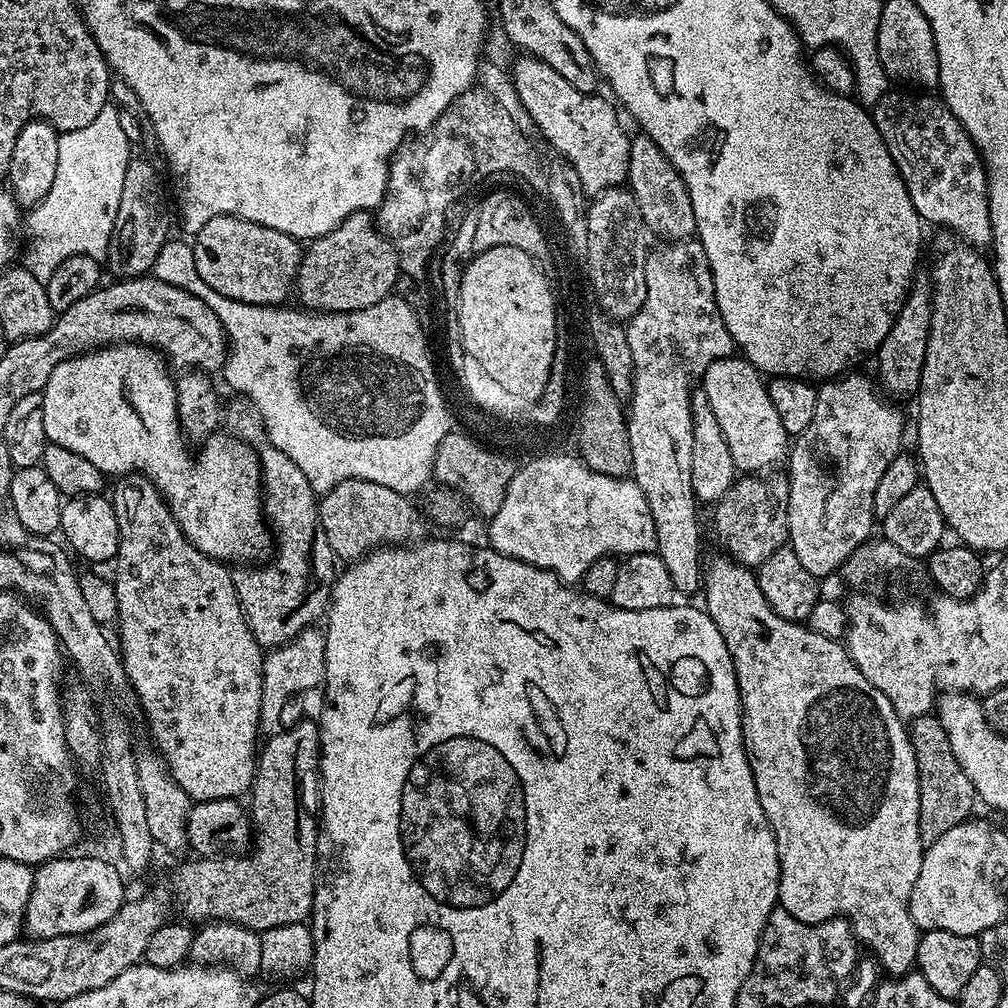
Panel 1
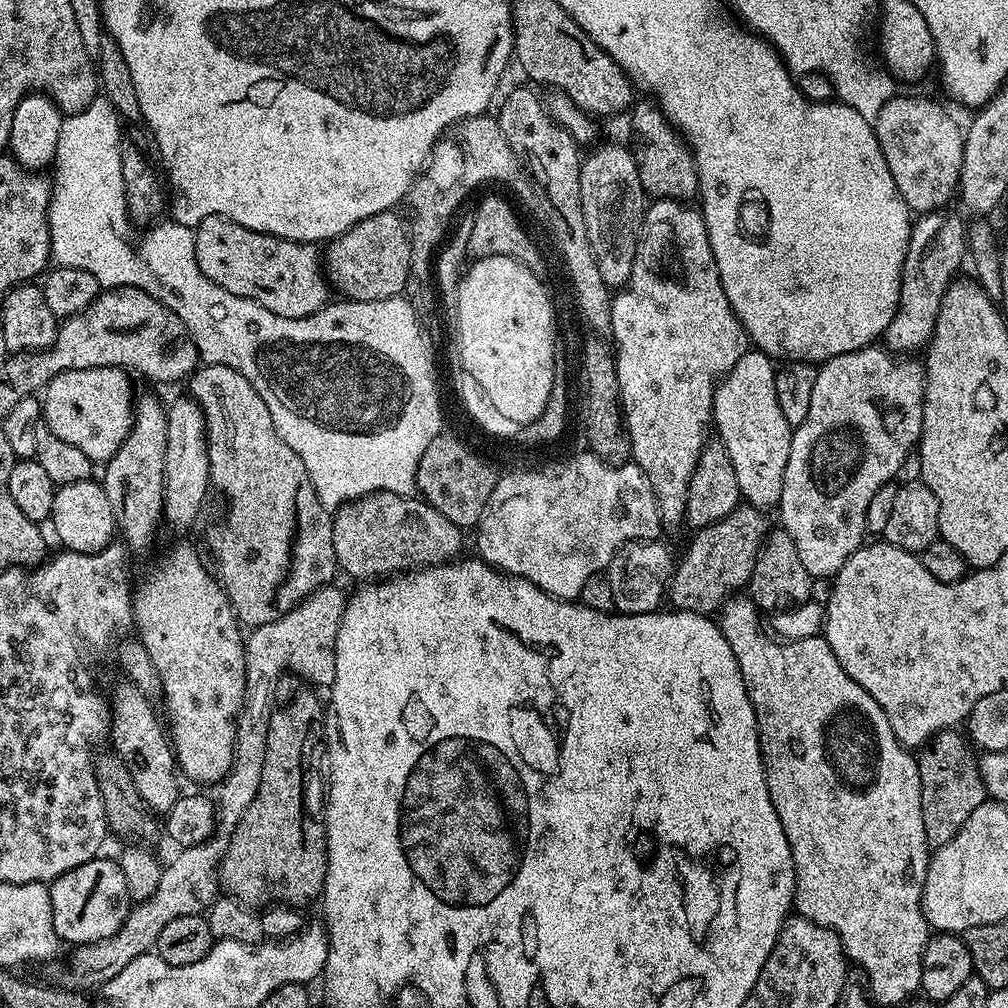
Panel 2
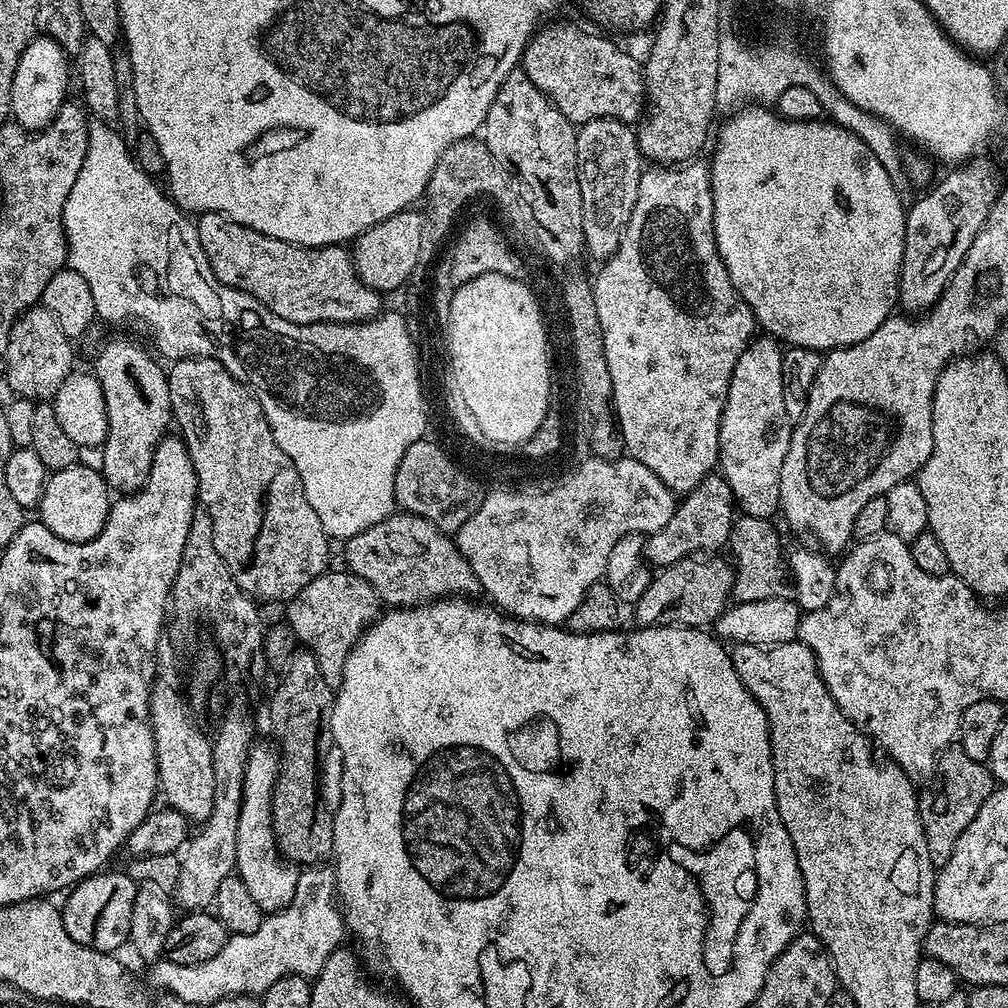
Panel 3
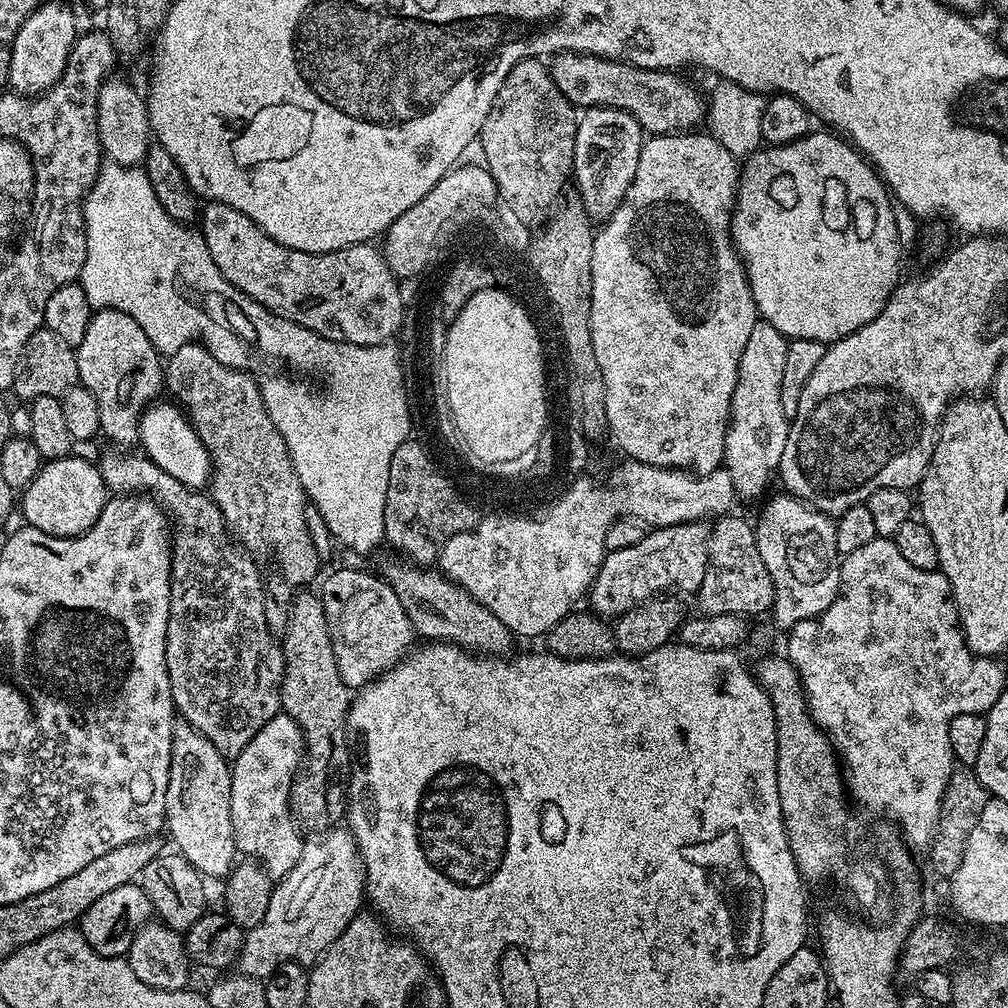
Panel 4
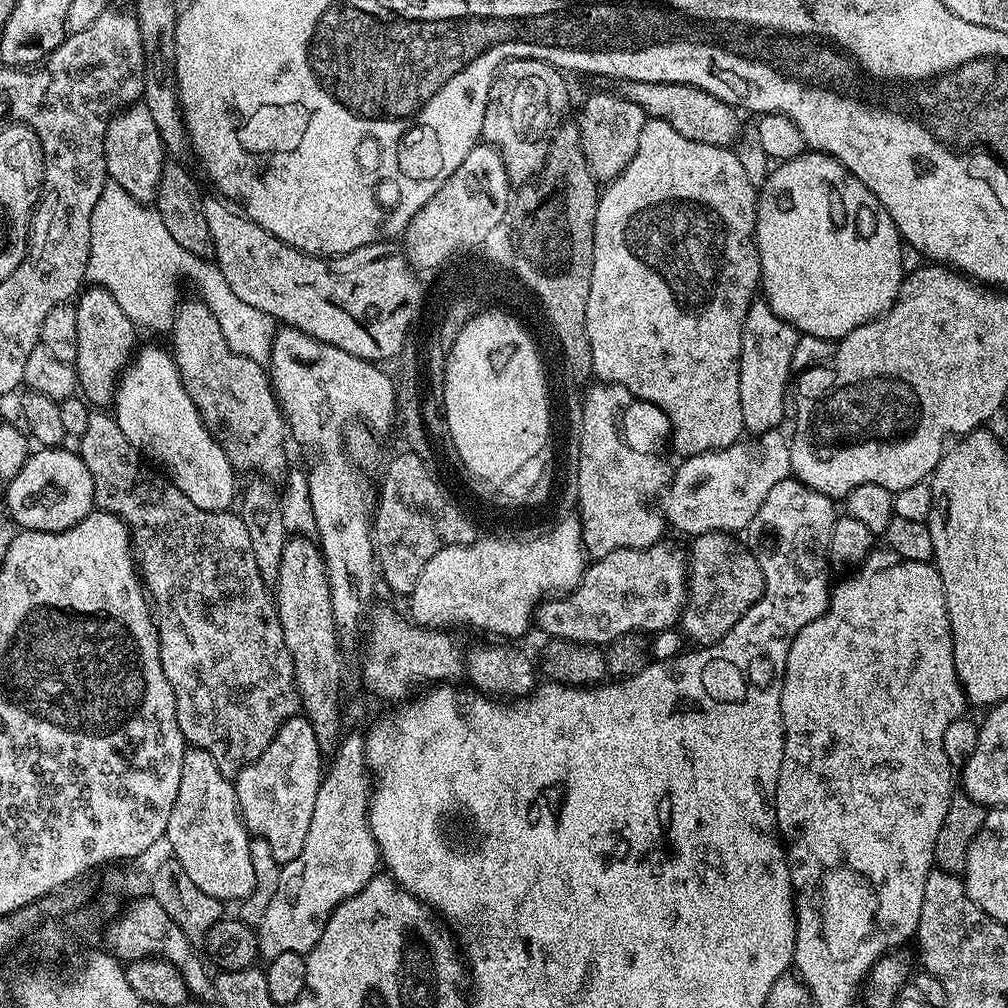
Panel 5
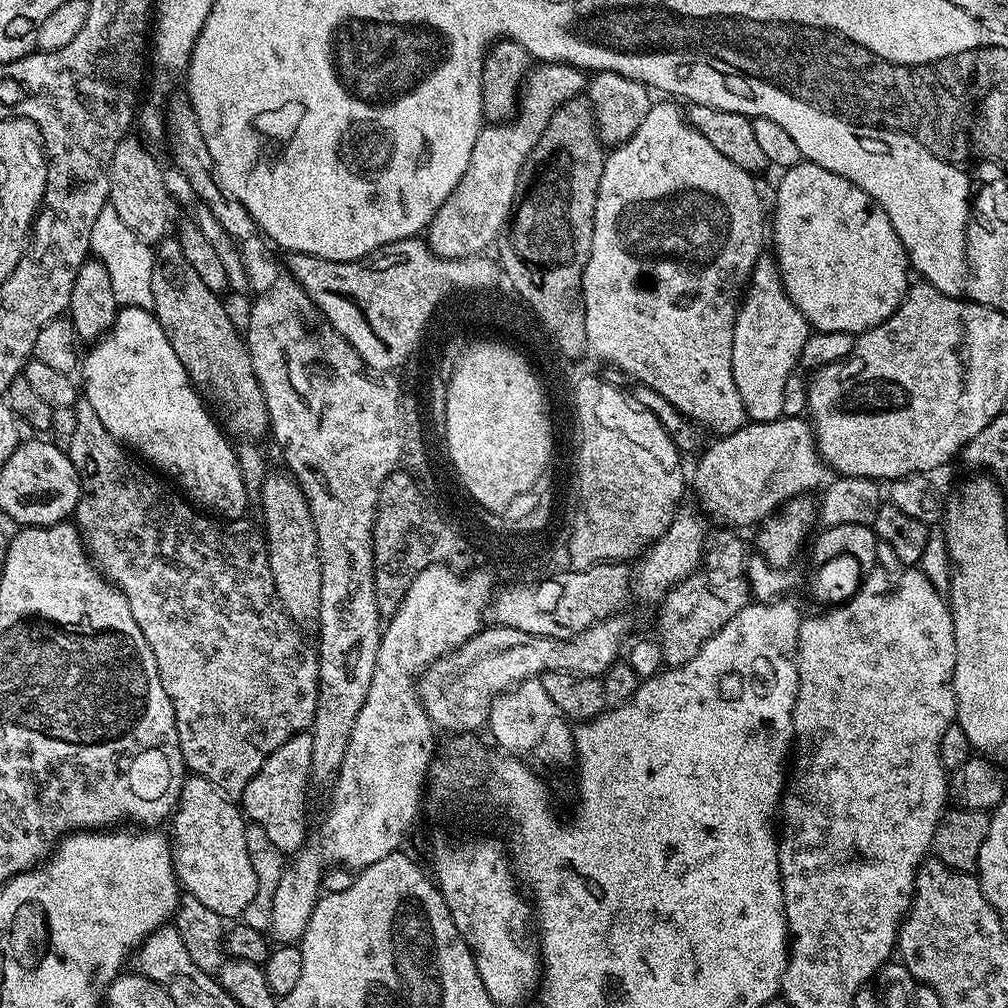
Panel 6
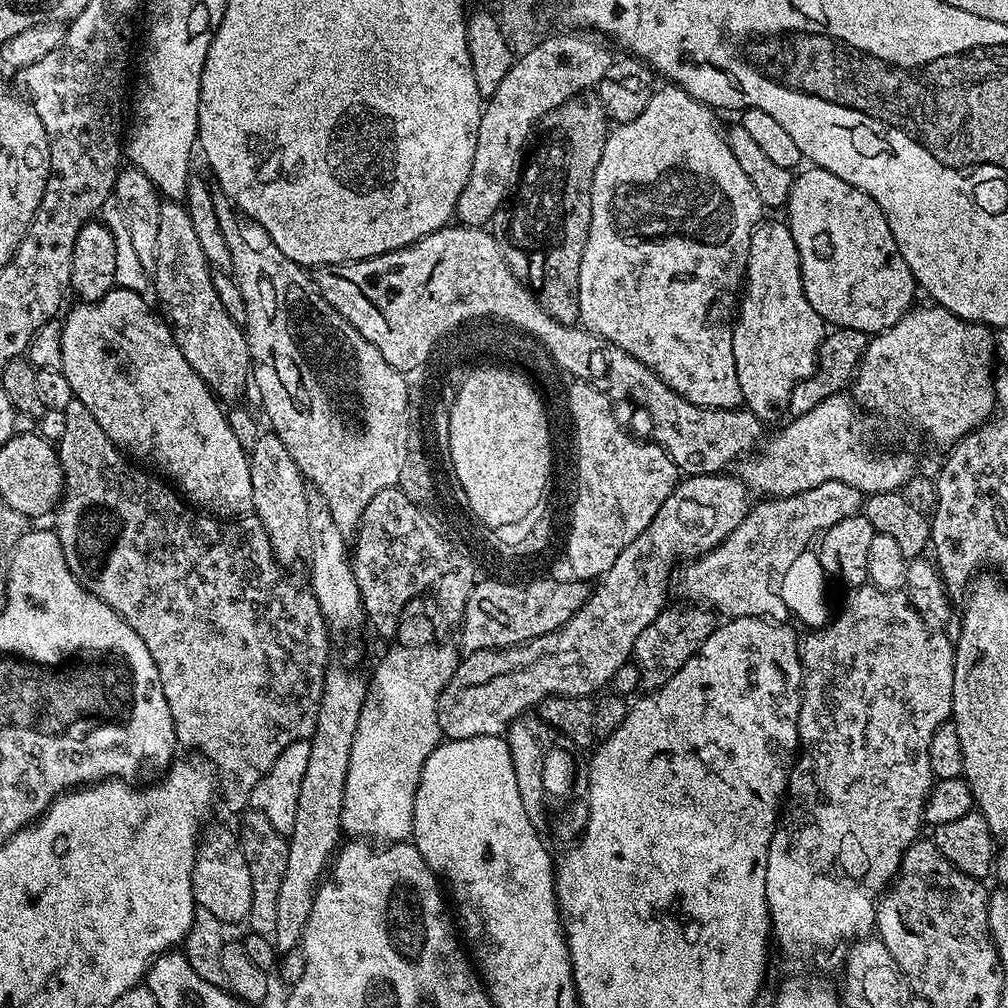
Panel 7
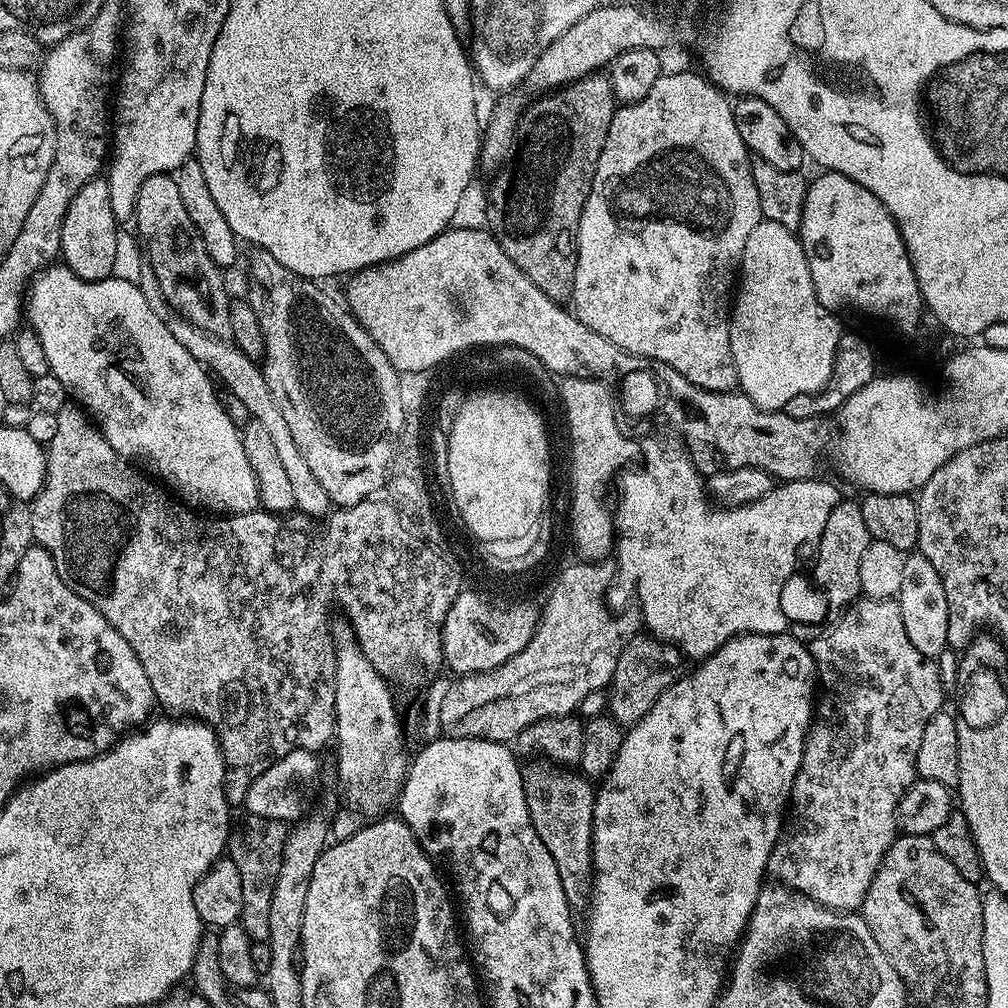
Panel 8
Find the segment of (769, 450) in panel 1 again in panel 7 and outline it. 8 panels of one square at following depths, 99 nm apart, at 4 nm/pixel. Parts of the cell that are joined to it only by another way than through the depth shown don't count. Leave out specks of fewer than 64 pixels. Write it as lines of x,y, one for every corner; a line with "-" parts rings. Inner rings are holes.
783,219
768,220
756,225
750,238
748,271
742,281
742,295
732,326
734,342
734,366
738,366
738,386
742,386
743,407
753,412
762,422
776,420
787,413
790,394
798,382
810,378
816,369
820,343
826,335
824,319
810,306
806,290
802,286
798,246
794,246
794,234
790,234

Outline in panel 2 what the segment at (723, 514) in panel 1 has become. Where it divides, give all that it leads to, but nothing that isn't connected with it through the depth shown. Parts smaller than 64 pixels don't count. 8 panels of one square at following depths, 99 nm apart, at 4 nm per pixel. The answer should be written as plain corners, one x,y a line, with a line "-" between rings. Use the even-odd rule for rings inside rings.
744,502
726,518
695,529
688,549
675,561
672,579
668,582
667,603
682,612
712,614
729,596
739,593
752,576
756,553
770,531
764,516
767,515
761,509

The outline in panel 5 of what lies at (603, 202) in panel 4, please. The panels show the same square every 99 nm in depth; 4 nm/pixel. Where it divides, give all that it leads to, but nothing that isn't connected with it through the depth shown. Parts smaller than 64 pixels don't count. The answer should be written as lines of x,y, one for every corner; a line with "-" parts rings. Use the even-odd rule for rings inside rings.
596,92
584,104
584,113
578,119
582,150
597,181
613,180
634,158
638,150
638,134
644,129
645,114
642,106
627,100
625,96
612,92

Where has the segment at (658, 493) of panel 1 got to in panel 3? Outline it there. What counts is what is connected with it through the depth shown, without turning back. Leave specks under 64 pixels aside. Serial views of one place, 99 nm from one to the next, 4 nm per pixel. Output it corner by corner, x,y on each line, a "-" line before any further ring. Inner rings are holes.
685,162
675,166
652,166
641,171
640,181
638,182
638,202
634,202
634,210
630,214
630,222
624,231
622,242
618,246
618,250
609,260
603,261
599,265
600,273
596,272
593,283
594,302
598,310
598,322
602,326
602,342
606,350
606,366
610,366
610,378
612,379
612,407
616,413
616,423
620,426
620,433
624,439
624,446
627,455
631,459
642,462
642,466
646,466
646,470
650,470
665,484
666,487
674,494
687,494
693,492
698,486
698,482
702,482
706,477
713,475
714,469
717,467
720,459
720,423
722,422
722,414
726,406
726,394
730,386
730,378
734,374
734,366
738,366
738,358
742,358
742,350
746,350
746,346
754,338
758,325
754,314
750,310
750,306
746,306
746,302
738,294
738,290
734,286
734,282
730,282
730,274
726,270
726,266
720,257
720,251
716,245
716,235
714,234
714,198
712,197
712,174
707,163
701,162

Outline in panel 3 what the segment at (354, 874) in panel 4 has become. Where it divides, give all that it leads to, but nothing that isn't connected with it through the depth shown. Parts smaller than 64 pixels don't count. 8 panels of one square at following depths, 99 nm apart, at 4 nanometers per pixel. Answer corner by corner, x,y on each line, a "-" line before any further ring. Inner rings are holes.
308,866
301,871
293,900
282,910
265,915
262,926
258,926
254,934
229,935
226,946
222,946
222,950
218,950
214,958
194,966
182,966
166,958
160,958
151,965
152,984
156,988
168,988
164,990
189,1006
196,1004
210,1006
227,996
260,998
266,990
270,990
270,986
274,986
274,982
278,982
278,978
287,976
315,978
326,966
326,958
330,958
330,954
334,954
334,950
345,943
344,936
346,937
346,925
336,894
335,871
328,866

